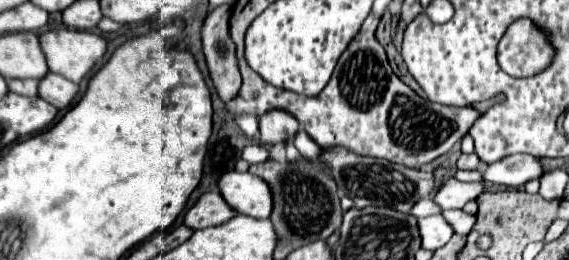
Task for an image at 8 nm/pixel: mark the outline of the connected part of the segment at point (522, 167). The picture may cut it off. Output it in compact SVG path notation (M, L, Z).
M513 154L481 168L481 178L485 182L509 186L509 188L517 188L533 178L539 178L541 174L543 168L539 160L527 154Z

